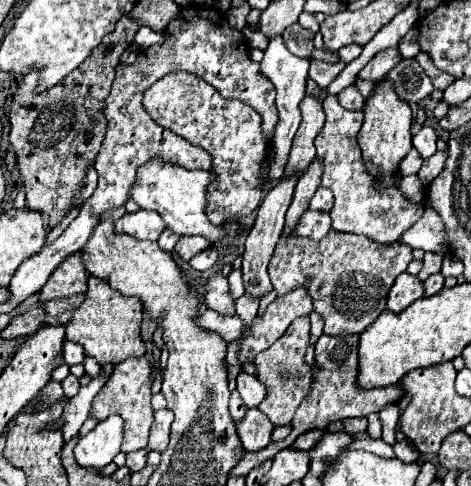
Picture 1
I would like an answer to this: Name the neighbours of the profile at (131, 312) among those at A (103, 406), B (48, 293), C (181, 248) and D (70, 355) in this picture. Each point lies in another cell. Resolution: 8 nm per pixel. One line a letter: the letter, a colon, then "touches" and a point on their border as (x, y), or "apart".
A: touches (127, 359)
B: touches (87, 283)
C: apart
D: touches (79, 346)

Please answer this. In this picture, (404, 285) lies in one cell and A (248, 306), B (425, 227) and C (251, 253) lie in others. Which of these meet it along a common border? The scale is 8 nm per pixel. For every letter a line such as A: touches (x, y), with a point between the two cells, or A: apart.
A: apart
B: apart
C: apart

